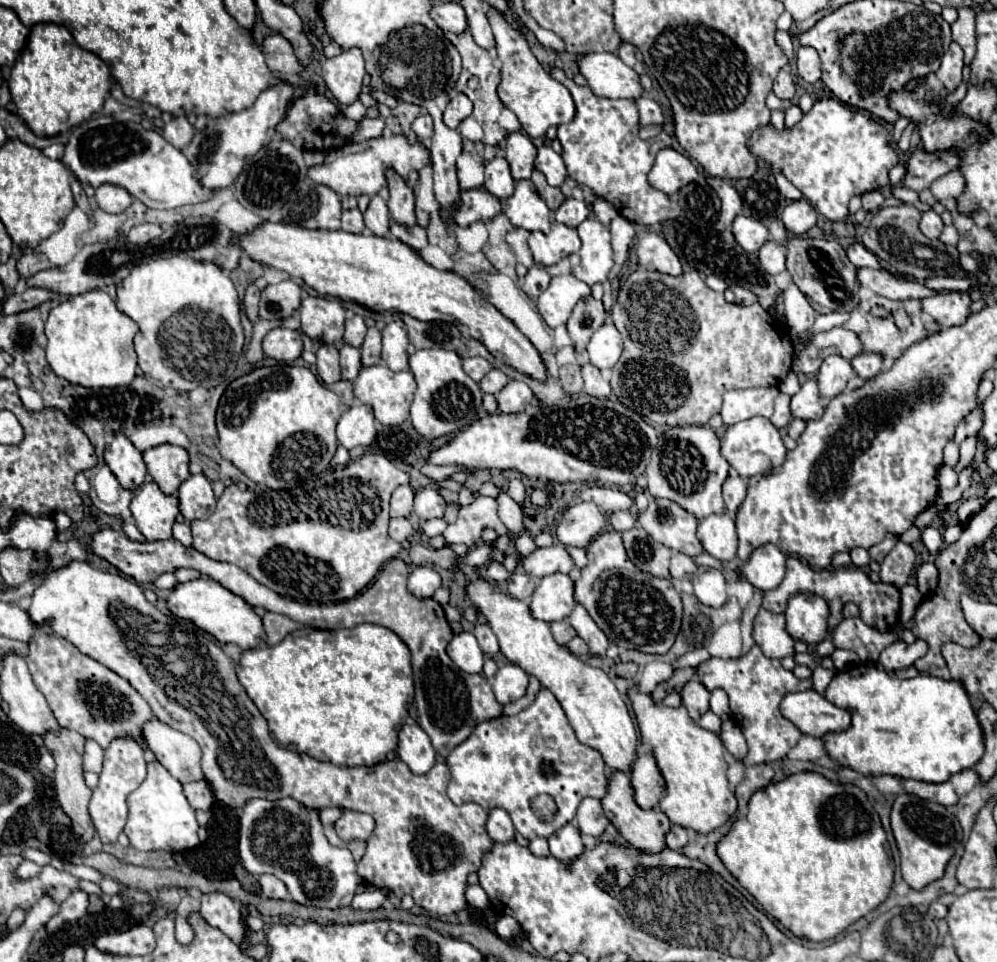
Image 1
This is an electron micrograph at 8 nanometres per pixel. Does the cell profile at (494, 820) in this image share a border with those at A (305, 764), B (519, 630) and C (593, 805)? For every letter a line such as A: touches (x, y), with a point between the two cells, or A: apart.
A: touches (487, 829)
B: apart
C: apart

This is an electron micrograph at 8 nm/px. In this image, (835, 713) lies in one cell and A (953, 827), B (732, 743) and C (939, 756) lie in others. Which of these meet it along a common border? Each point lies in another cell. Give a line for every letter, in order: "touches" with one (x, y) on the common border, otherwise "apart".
A: apart
B: apart
C: touches (841, 708)

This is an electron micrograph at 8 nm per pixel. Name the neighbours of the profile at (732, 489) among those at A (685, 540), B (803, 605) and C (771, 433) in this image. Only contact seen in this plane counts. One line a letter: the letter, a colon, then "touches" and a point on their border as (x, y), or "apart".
A: apart
B: apart
C: touches (740, 476)

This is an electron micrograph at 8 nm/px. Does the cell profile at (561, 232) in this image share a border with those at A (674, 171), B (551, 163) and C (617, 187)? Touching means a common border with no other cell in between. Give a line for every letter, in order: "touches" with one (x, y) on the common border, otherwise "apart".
A: apart
B: apart
C: apart

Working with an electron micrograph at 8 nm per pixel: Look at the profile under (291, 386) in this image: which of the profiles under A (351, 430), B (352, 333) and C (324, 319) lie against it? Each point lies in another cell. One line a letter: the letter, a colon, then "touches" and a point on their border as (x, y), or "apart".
A: touches (336, 432)
B: apart
C: apart

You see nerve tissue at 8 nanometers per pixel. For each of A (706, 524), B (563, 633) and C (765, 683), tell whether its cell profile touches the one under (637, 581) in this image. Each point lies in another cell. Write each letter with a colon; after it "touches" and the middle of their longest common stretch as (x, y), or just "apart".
A: apart
B: apart
C: apart

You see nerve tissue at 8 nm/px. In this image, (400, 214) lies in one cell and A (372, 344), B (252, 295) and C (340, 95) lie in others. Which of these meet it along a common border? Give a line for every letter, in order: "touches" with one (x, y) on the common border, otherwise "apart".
A: apart
B: apart
C: apart

